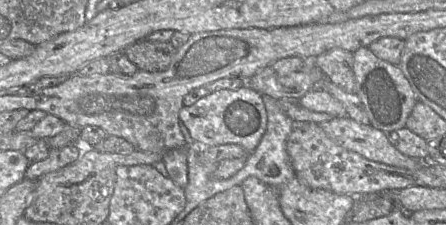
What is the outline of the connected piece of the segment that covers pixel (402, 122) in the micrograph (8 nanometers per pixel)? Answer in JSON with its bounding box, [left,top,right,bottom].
[353,47,417,133]

